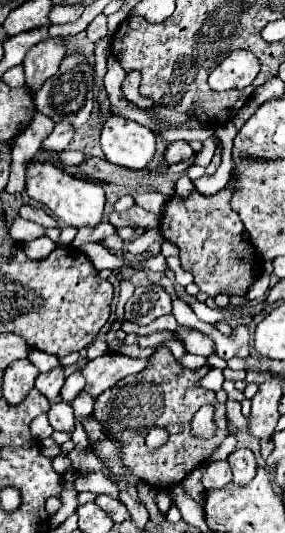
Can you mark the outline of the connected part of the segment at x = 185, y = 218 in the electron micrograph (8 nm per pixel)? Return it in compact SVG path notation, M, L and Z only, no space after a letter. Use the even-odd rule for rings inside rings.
M230 177L228 185L212 197L200 195L198 191L192 191L186 199L174 195L164 205L164 211L160 215L162 237L180 249L182 269L194 275L194 283L208 297L216 297L218 293L244 297L260 275L264 261L256 247L248 243L246 229L238 213L234 213L234 209L230 207L234 185L236 177Z

